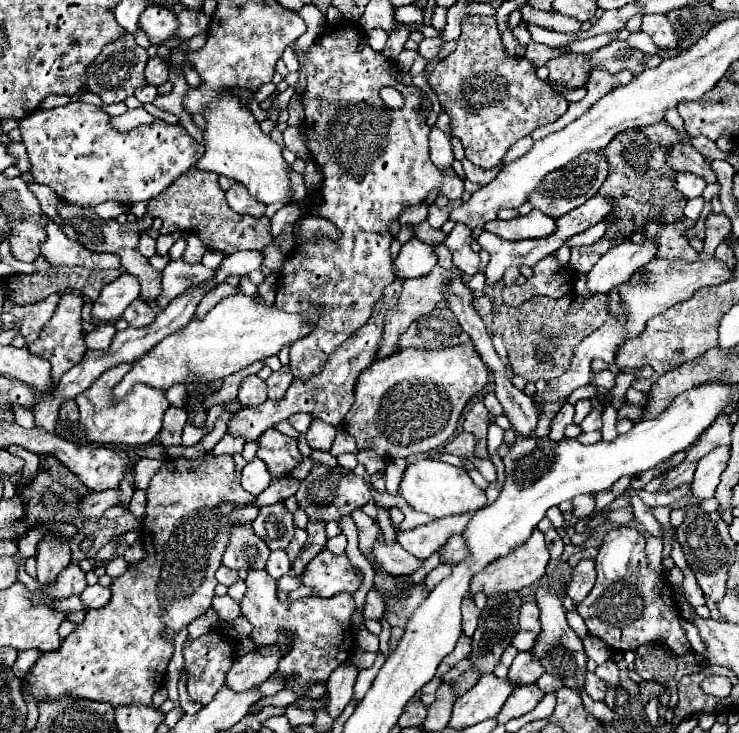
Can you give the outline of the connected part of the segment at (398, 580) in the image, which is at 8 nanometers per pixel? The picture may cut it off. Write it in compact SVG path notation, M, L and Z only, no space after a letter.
M384 571L374 573L374 589L384 601L384 619L392 627L406 627L408 617L428 595L428 589L410 587L402 581L404 577L394 577Z

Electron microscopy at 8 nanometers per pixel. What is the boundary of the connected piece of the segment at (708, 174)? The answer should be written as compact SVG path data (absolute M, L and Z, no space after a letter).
M687 139L677 143L669 148L667 163L676 172L691 172L702 177L706 183L715 183L717 181L716 174L713 172L706 159L692 146L682 145L682 143L690 143Z

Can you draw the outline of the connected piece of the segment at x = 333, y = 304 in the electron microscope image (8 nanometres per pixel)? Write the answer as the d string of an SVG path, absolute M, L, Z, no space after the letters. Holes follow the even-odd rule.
M346 21L336 27L342 29L330 29L314 45L310 45L306 53L298 53L298 59L306 73L306 89L302 93L302 127L308 139L306 145L310 149L310 155L324 173L324 181L320 187L322 205L312 209L310 215L332 221L334 227L342 233L342 237L336 241L328 237L312 237L310 241L300 241L296 235L296 251L286 257L282 265L276 307L296 313L308 311L312 305L322 305L322 315L314 331L290 347L290 371L294 377L302 379L308 379L322 371L328 355L348 337L352 337L354 331L362 327L362 323L370 319L374 303L382 297L382 289L396 279L390 257L392 233L388 231L388 225L398 219L400 211L404 207L422 203L432 189L438 189L438 195L446 195L448 199L462 199L464 193L464 181L456 175L452 167L438 169L430 161L430 127L426 125L426 117L422 117L422 91L414 85L398 81L392 75L392 61L388 61L380 51L374 51L368 45L358 23ZM382 87L394 87L402 93L402 109L390 109L384 105L384 101L380 99Z

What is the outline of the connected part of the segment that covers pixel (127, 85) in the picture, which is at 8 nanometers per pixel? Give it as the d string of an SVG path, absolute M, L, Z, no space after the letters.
M124 33L120 39L106 45L102 53L94 59L94 63L88 67L86 85L90 87L92 93L100 95L104 103L120 103L126 97L130 97L138 87L146 85L146 77L144 77L146 63L148 63L146 49L142 49L130 33Z

